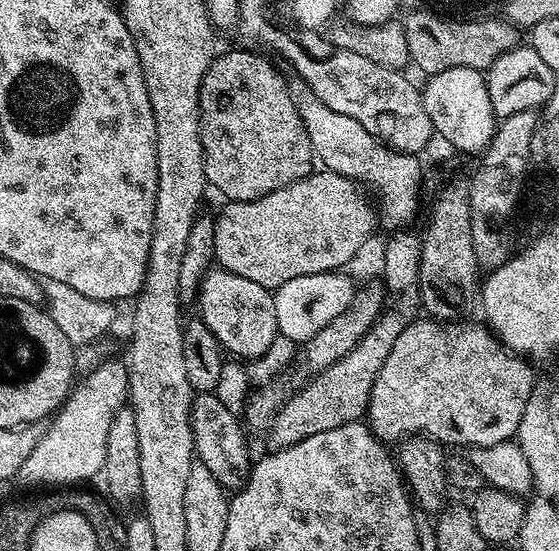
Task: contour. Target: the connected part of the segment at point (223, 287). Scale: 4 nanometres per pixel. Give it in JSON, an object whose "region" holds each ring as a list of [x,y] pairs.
{"region":[[[210,269],[201,280],[195,303],[201,306],[200,322],[215,333],[222,348],[238,360],[252,361],[263,357],[267,349],[271,349],[271,341],[275,341],[279,334],[273,297],[270,288],[255,285],[255,281],[247,281],[230,271]]]}

